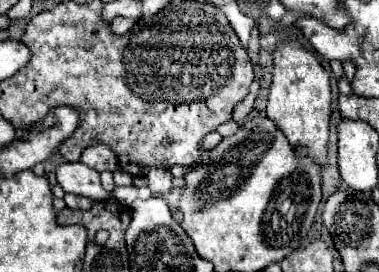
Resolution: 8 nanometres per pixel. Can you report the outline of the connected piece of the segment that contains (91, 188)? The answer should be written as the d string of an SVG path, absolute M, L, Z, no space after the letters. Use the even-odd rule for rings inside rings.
M62 163L56 169L56 181L66 193L90 197L96 201L110 199L110 193L106 193L100 185L100 173L84 163Z

